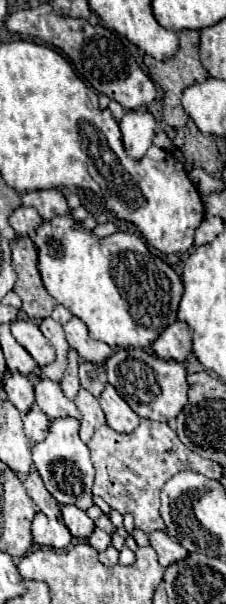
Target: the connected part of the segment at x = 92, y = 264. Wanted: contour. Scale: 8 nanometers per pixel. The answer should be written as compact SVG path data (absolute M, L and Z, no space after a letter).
M70 215L54 217L50 221L44 221L36 231L34 243L38 247L38 267L46 291L72 315L86 323L92 339L100 339L110 347L124 349L150 347L158 339L160 331L176 321L178 303L184 291L182 279L170 265L166 265L162 259L148 251L142 237L116 231L110 237L98 239L90 231L74 229L76 223L78 221L74 221Z

